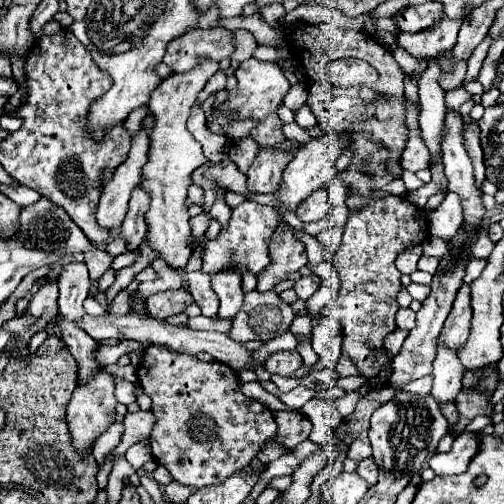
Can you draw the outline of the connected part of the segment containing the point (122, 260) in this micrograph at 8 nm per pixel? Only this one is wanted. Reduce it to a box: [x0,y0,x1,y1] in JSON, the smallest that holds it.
[111,250,140,272]

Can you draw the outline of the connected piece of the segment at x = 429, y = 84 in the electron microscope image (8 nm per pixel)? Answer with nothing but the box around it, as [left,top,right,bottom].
[419,59,445,161]

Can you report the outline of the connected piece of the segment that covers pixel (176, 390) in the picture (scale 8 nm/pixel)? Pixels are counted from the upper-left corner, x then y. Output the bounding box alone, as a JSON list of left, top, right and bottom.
[137,347,277,489]

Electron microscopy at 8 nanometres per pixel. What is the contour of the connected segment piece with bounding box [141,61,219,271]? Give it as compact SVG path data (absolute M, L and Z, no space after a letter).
M205 61L187 73L173 73L163 79L159 87L151 93L149 111L155 115L157 127L153 129L147 163L141 173L141 185L151 193L151 205L145 215L147 233L145 241L149 247L175 271L183 271L187 259L191 255L191 231L189 231L189 215L185 207L187 187L191 185L191 173L205 163L205 155L199 153L199 143L187 131L187 117L195 103L197 93L205 87L205 83L217 73L217 61Z

